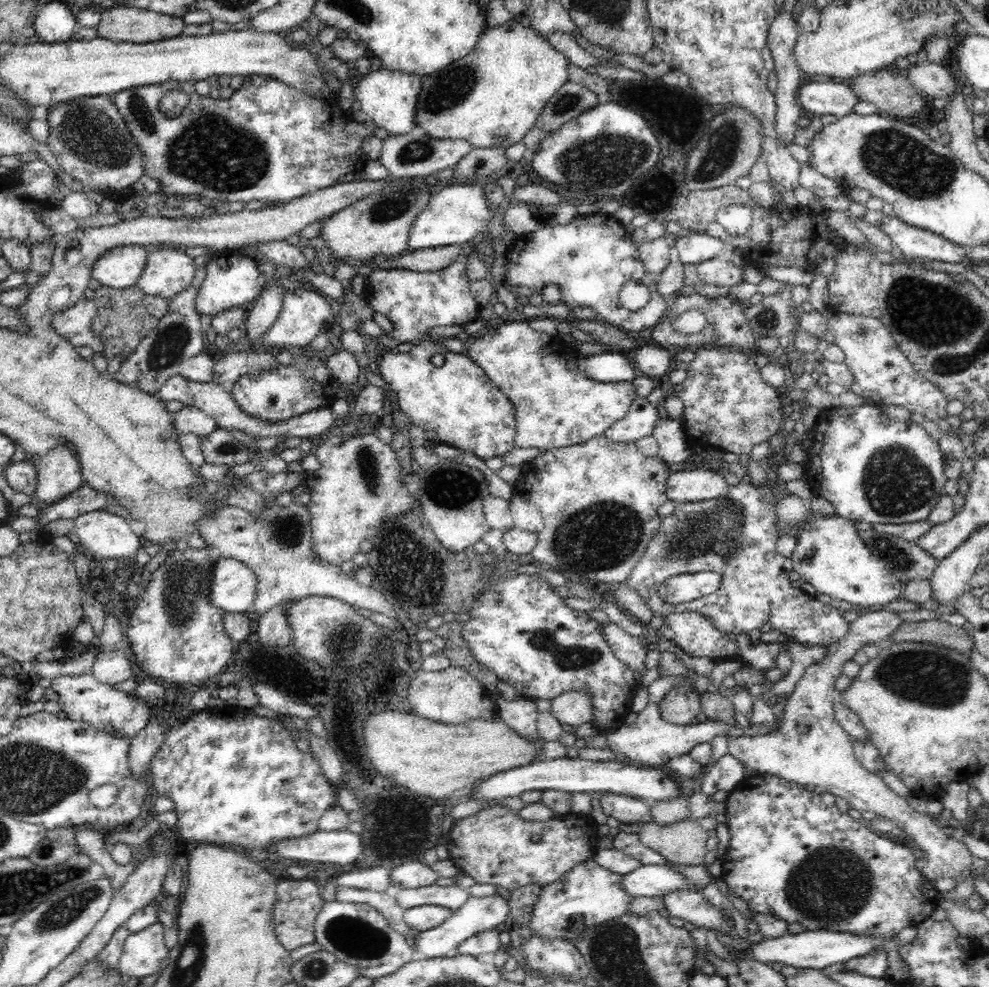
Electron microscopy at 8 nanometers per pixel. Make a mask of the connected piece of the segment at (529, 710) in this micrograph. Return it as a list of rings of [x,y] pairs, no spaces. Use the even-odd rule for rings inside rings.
[[[497,695],[496,705],[498,705],[498,716],[508,727],[512,728],[512,731],[520,737],[530,739],[530,741],[539,740],[537,730],[538,709],[534,700],[517,698],[508,701]]]

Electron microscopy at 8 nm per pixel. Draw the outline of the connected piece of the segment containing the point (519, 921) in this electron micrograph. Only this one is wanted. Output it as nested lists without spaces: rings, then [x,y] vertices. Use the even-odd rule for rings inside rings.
[[[530,884],[507,893],[510,912],[504,924],[511,934],[512,946],[518,946],[525,938],[534,937],[527,924],[542,887],[540,884]]]

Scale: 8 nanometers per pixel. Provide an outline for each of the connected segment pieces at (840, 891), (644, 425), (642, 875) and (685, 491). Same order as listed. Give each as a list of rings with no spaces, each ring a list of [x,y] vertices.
[[[763,773],[746,777],[740,781],[731,791],[722,796],[725,801],[725,814],[730,833],[730,842],[726,852],[722,856],[725,866],[722,868],[720,878],[727,883],[729,890],[736,896],[740,896],[747,902],[748,908],[754,913],[775,916],[786,922],[800,922],[804,930],[837,930],[848,934],[873,934],[873,936],[883,936],[892,938],[896,936],[906,926],[916,926],[924,922],[926,918],[931,918],[934,909],[938,908],[942,894],[934,888],[933,881],[922,875],[920,870],[916,870],[917,860],[916,850],[906,841],[897,843],[890,839],[880,837],[874,831],[864,825],[864,821],[850,817],[848,813],[842,813],[836,807],[836,797],[826,791],[810,790],[806,786],[795,782],[785,781],[784,778],[770,773]]]
[[[646,398],[634,399],[629,411],[609,426],[604,432],[605,435],[614,442],[626,444],[635,443],[645,436],[650,436],[661,419],[655,406]]]
[[[662,864],[640,866],[622,876],[622,889],[631,897],[666,896],[672,890],[694,890],[676,868]]]
[[[710,469],[672,471],[666,481],[667,500],[675,503],[696,502],[721,497],[729,484],[718,472]]]

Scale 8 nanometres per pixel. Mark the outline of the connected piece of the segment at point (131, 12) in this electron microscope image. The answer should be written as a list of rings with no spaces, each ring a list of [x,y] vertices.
[[[113,6],[101,10],[97,37],[112,42],[156,42],[180,36],[186,24],[182,17],[168,16],[136,7]]]

